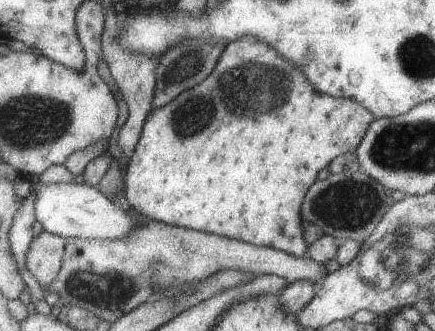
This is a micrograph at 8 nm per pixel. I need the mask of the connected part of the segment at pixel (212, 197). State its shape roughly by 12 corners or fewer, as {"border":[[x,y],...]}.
{"border":[[265,41],[147,113],[149,219],[307,258],[301,207],[376,116]]}

